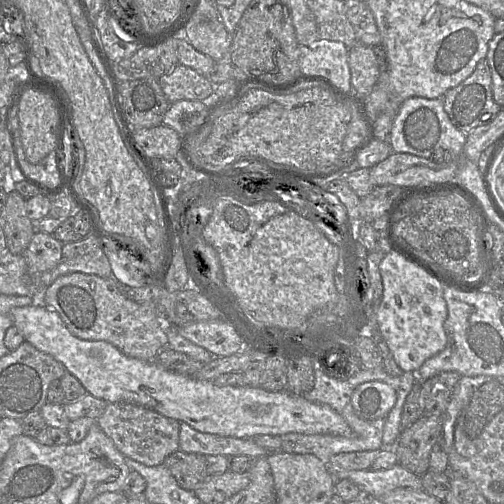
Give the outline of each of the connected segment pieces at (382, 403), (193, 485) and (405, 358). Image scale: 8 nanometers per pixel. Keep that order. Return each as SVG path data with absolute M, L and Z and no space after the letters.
M379 380L360 384L351 396L353 410L363 420L385 418L396 400L394 388Z
M179 449L165 459L164 465L168 467L182 489L195 491L210 478L206 457Z
M392 250L382 259L379 269L383 284L382 300L377 311L380 333L402 371L415 372L426 360L446 347L444 323L447 319L447 304L443 297L444 286L424 269Z

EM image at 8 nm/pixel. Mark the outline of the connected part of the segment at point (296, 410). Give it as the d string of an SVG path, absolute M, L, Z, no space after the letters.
M42 303L15 307L11 310L13 325L22 333L26 342L37 350L52 356L62 363L66 372L71 373L84 386L87 393L107 403L131 403L140 405L159 414L186 422L202 433L229 436L238 439L254 439L259 435L283 435L300 433L306 435L329 434L350 436L352 431L346 420L325 404L314 403L302 395L283 390L271 392L261 387L217 386L213 381L198 380L163 368L154 361L142 361L124 355L119 349L106 341L86 341L73 336L66 328L57 312Z

